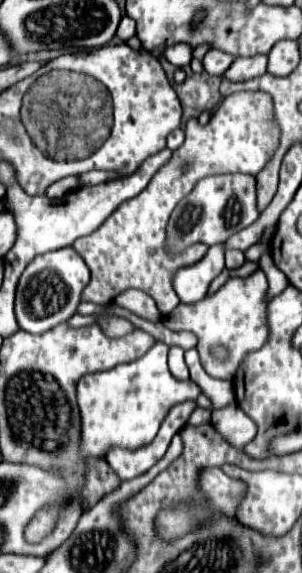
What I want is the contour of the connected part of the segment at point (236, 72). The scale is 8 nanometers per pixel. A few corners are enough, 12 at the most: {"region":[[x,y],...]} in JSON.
{"region":[[266,55],[238,57],[224,73],[230,81],[248,81],[266,73]]}

